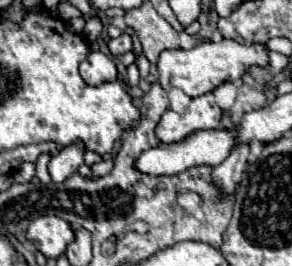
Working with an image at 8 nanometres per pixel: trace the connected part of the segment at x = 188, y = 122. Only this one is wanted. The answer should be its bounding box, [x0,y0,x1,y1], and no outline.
[156,93,222,145]

